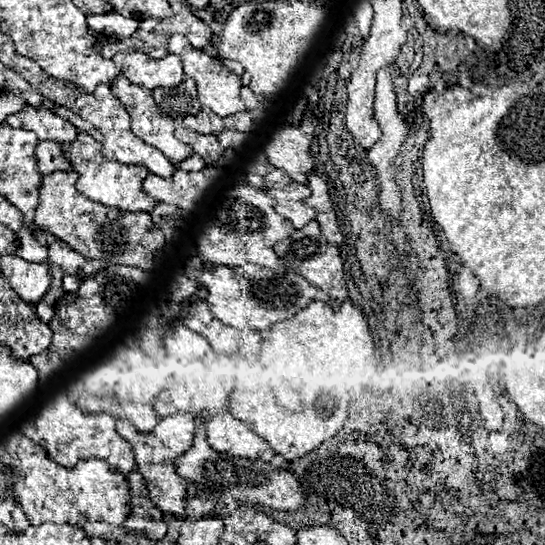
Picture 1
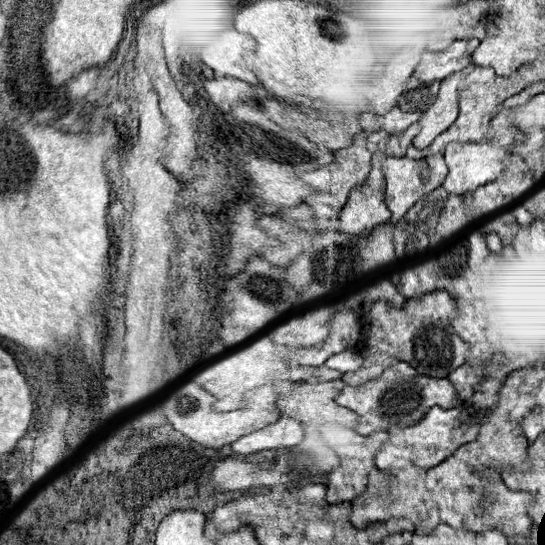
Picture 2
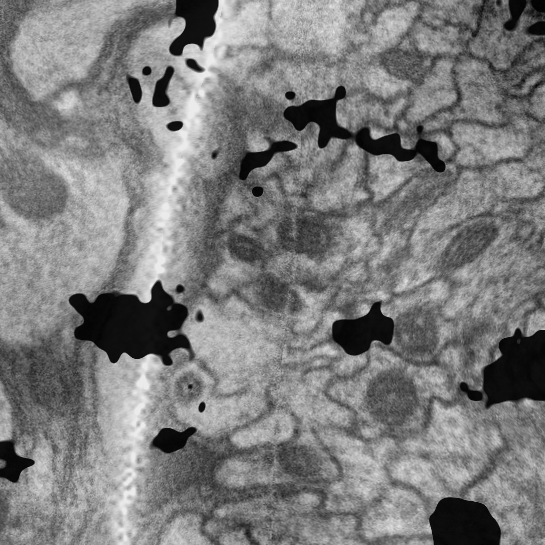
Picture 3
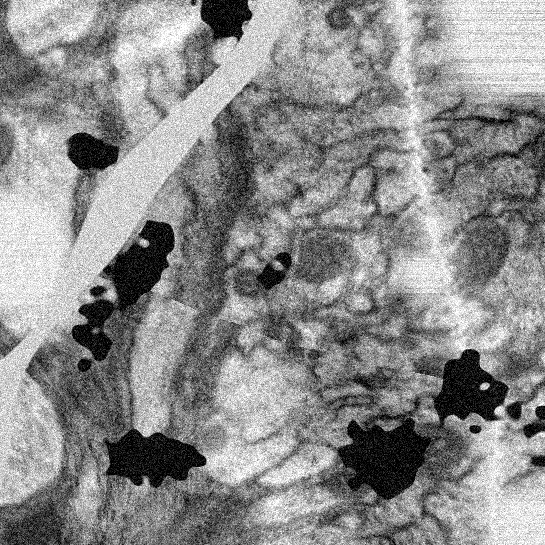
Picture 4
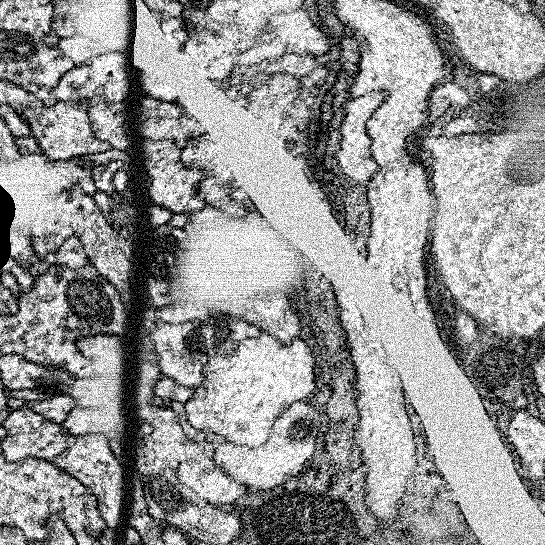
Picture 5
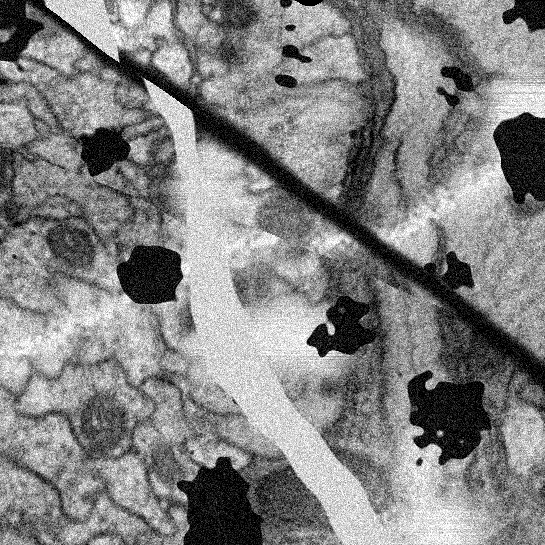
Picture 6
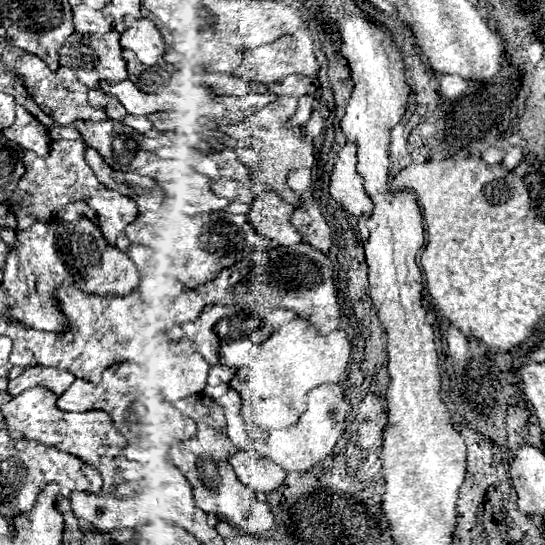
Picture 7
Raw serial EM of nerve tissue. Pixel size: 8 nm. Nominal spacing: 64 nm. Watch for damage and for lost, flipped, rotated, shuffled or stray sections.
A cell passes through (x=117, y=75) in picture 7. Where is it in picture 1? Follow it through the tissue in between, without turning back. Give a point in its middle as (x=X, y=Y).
(x=138, y=69)

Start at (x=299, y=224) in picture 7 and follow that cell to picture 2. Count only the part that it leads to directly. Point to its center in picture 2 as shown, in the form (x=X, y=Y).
(x=250, y=239)

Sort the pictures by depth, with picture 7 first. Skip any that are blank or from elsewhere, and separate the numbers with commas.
7, 6, 5, 4, 3, 2, 1

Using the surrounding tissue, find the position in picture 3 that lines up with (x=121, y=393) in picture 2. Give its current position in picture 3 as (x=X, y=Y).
(x=94, y=379)

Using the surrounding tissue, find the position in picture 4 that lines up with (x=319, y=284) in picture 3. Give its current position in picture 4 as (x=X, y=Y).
(x=315, y=312)

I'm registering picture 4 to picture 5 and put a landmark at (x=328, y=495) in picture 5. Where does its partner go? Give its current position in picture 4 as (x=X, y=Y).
(x=187, y=509)

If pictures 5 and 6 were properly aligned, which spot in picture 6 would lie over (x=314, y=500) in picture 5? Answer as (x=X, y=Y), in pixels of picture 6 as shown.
(x=351, y=455)

